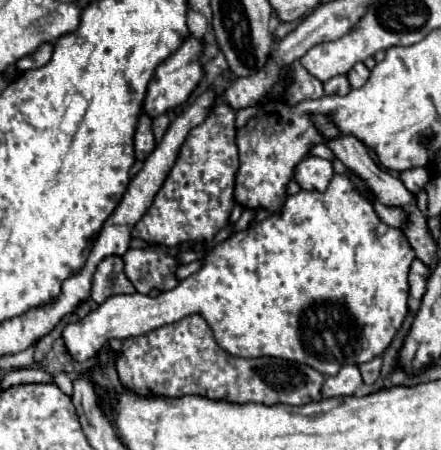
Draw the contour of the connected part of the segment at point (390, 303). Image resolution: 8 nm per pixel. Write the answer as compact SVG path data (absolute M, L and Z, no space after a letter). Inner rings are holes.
M351 169L345 175L335 173L325 193L299 191L289 195L279 213L217 243L205 255L201 269L183 279L175 289L163 291L159 297L141 293L109 297L85 319L65 325L63 339L69 355L75 361L87 361L111 339L145 335L191 313L199 313L211 325L219 347L237 357L279 357L309 365L323 375L337 375L341 363L347 361L359 365L379 357L407 315L407 275L415 251L401 229L393 229L377 217L373 203L359 189L371 193L367 183Z

